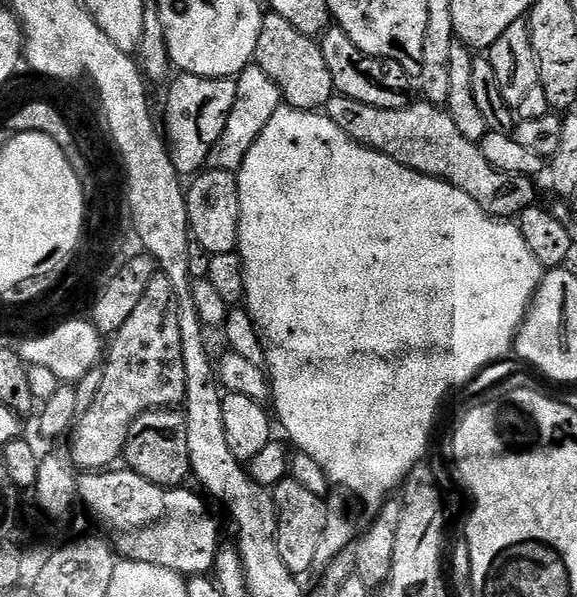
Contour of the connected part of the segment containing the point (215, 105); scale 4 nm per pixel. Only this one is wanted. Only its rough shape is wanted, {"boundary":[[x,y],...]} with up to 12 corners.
{"boundary":[[180,73],[162,125],[176,170],[207,166],[236,82]]}

